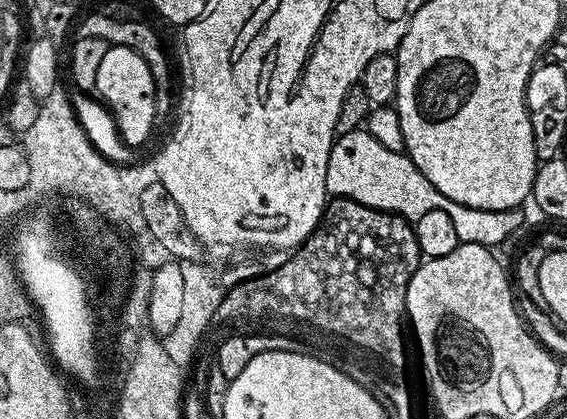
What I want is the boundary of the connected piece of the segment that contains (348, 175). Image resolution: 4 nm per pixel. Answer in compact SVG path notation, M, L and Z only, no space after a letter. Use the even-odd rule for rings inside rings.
M365 127L334 140L331 155L327 159L325 191L333 197L349 197L372 209L396 213L410 223L416 223L423 215L427 215L427 211L444 211L455 223L455 235L461 243L497 247L511 231L523 225L520 208L479 211L447 199L430 183L427 175L423 175L423 171L415 167L408 155L387 151L387 147L376 141Z

